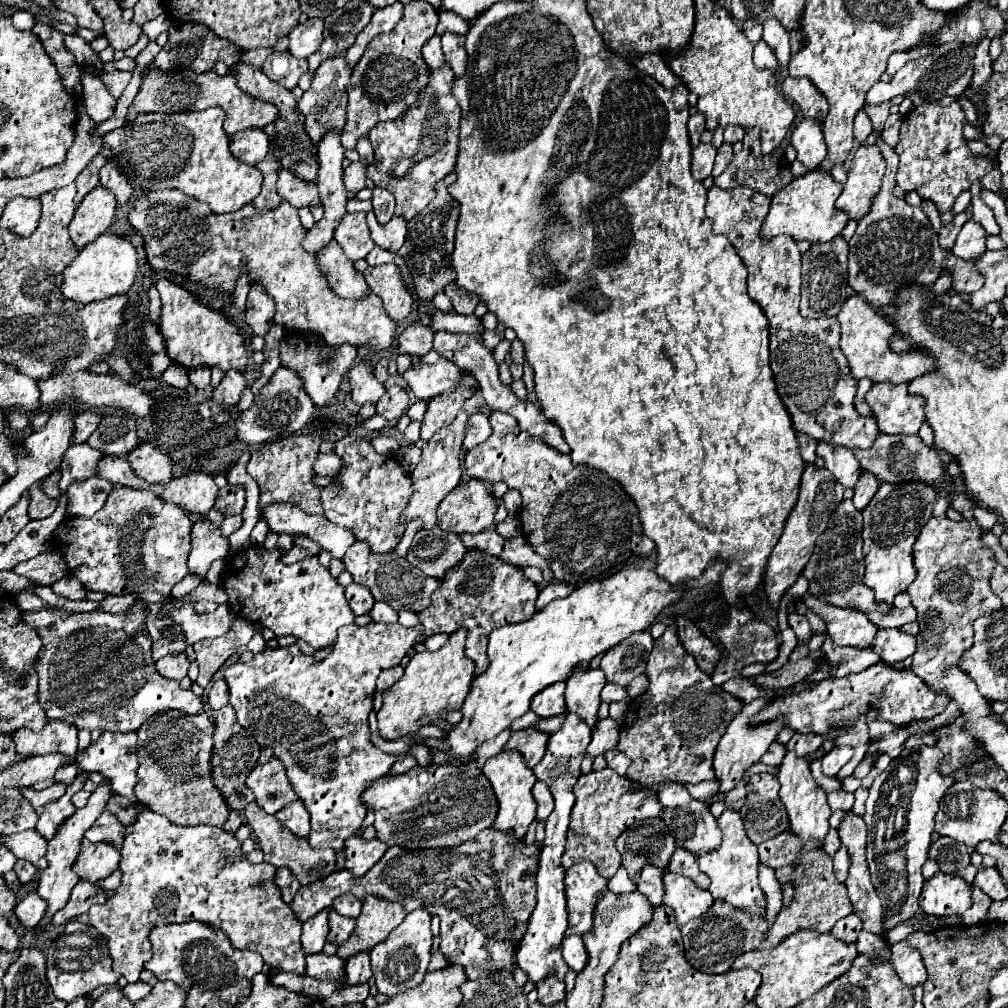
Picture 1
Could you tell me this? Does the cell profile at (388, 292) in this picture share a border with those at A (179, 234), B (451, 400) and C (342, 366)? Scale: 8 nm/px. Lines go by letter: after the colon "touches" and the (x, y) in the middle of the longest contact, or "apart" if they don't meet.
A: touches (384, 308)
B: apart
C: apart

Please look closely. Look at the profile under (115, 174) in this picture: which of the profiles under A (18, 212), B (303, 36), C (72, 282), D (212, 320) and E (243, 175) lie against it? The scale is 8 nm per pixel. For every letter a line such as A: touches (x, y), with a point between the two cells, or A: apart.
A: apart
B: apart
C: apart
D: apart
E: touches (124, 173)

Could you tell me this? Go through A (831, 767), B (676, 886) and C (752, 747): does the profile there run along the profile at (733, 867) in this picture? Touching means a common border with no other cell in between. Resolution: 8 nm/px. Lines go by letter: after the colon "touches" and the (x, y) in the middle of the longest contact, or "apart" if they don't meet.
A: apart
B: touches (711, 894)
C: apart

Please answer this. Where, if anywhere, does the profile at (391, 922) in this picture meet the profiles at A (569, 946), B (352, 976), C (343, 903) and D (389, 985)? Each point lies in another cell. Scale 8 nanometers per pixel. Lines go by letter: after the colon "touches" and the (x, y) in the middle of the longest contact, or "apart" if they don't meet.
A: apart
B: touches (357, 952)
C: touches (360, 910)
D: touches (390, 932)

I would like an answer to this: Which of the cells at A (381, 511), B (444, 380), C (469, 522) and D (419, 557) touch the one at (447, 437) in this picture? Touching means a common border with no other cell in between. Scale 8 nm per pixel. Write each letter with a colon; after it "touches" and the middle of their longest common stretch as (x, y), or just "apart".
A: touches (409, 499)
B: apart
C: touches (442, 500)
D: touches (430, 528)

